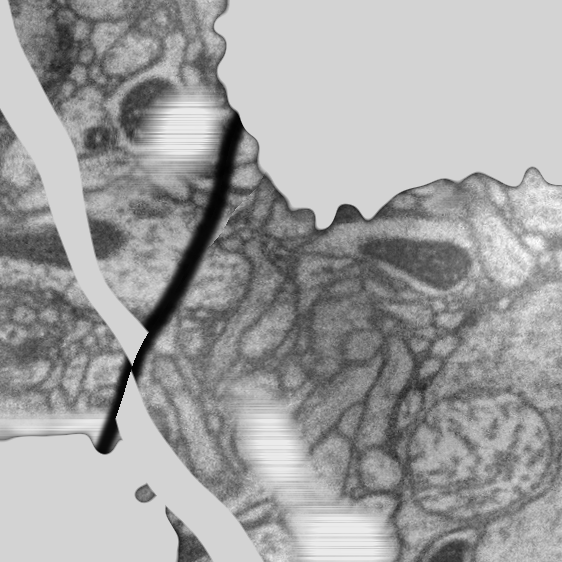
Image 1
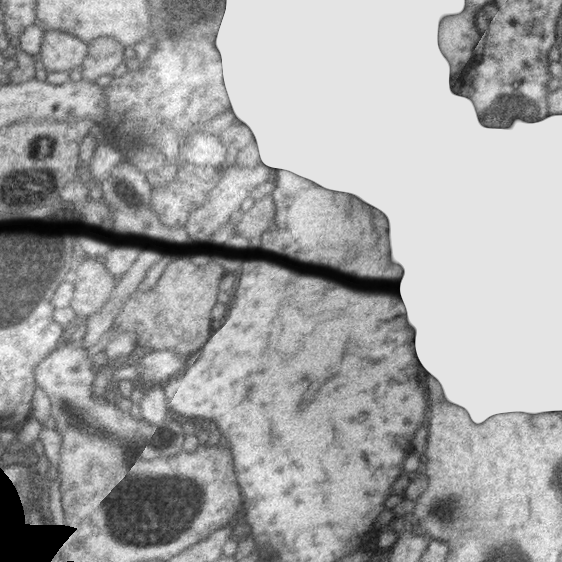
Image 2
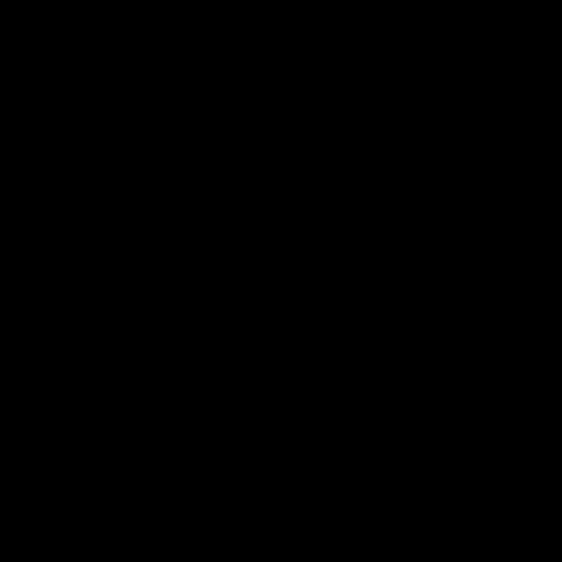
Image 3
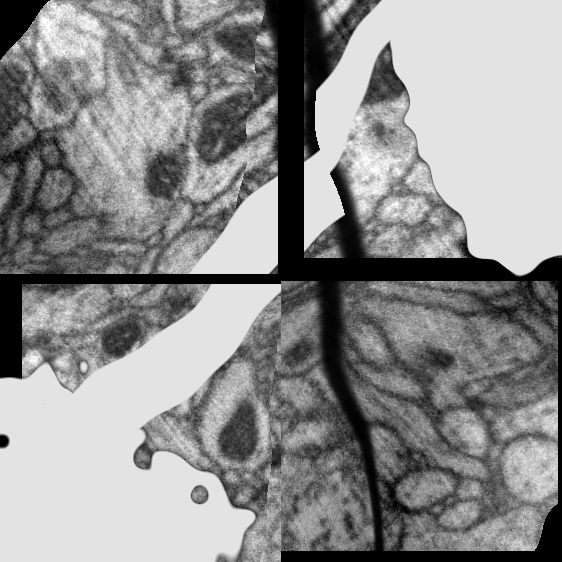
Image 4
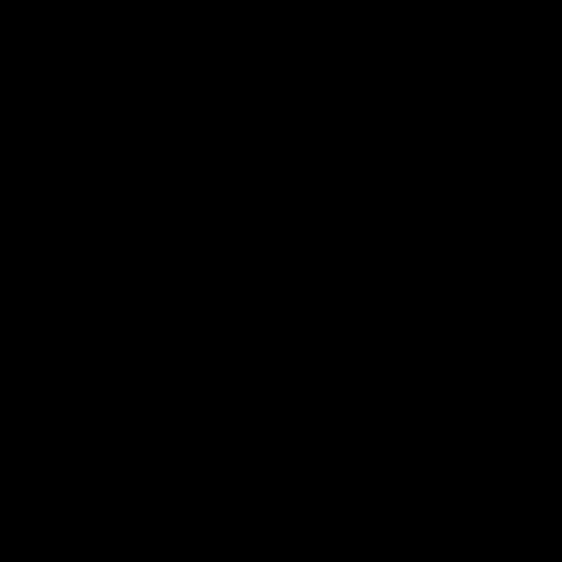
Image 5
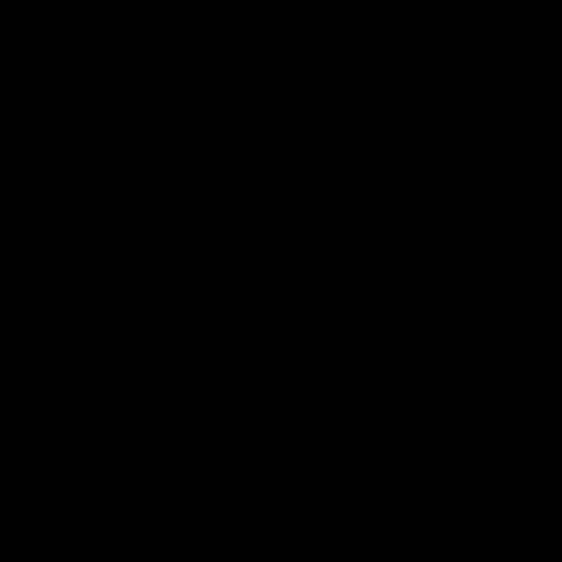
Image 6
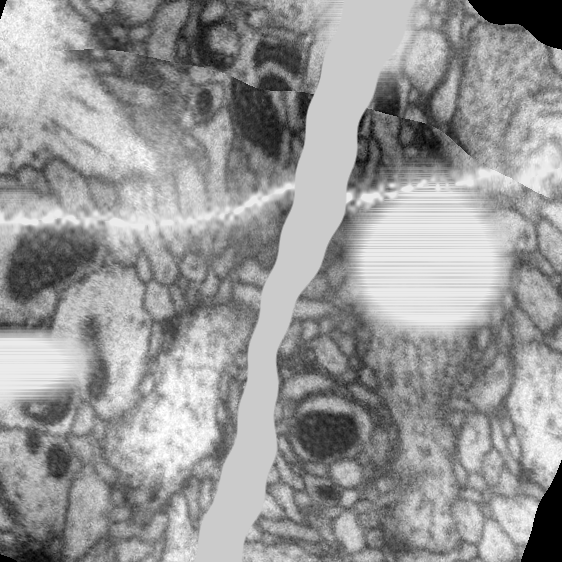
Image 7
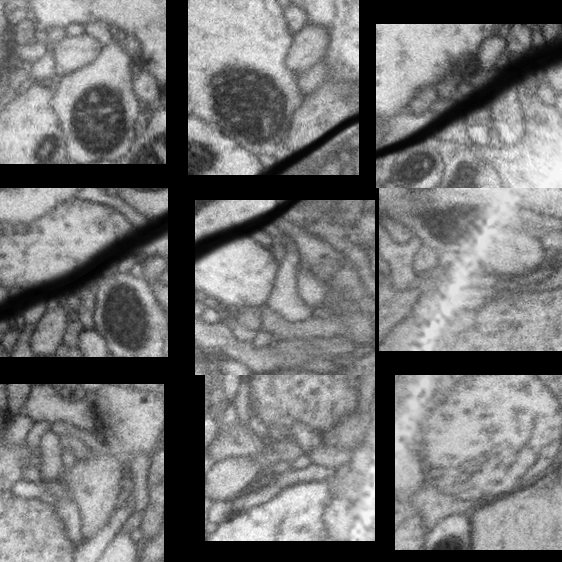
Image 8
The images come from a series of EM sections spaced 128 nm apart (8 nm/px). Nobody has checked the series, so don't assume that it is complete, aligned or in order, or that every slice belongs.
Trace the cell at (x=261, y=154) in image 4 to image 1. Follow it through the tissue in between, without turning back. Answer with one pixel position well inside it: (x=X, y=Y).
(x=245, y=179)

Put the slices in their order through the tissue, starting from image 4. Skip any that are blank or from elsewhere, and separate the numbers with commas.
4, 1, 8, 7, 2

